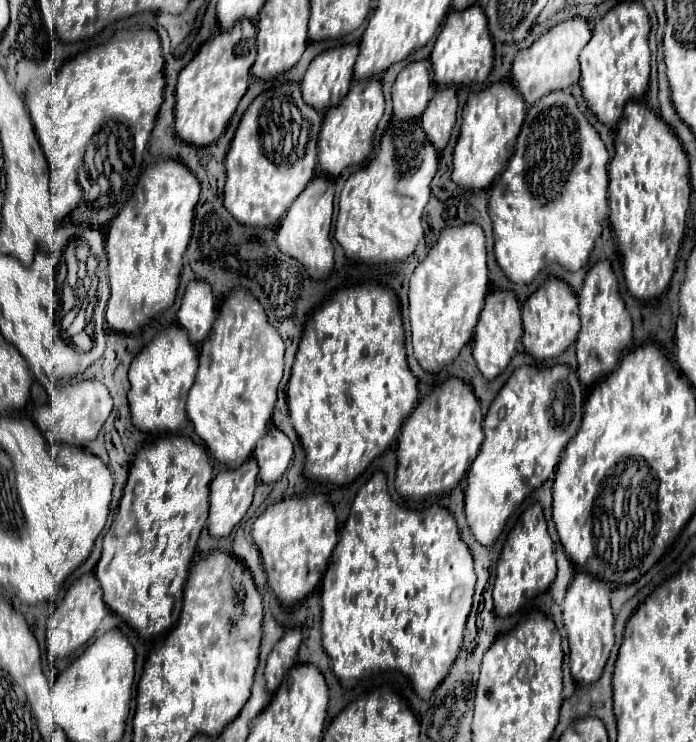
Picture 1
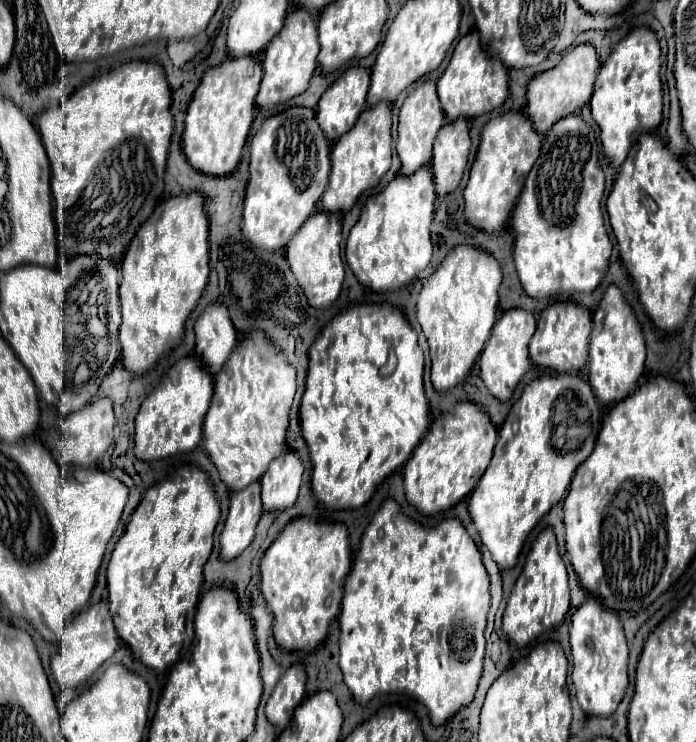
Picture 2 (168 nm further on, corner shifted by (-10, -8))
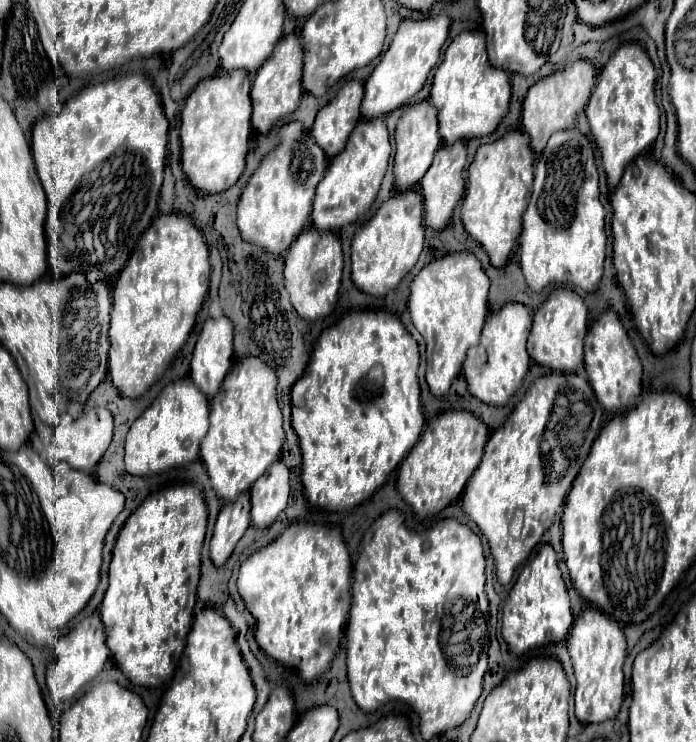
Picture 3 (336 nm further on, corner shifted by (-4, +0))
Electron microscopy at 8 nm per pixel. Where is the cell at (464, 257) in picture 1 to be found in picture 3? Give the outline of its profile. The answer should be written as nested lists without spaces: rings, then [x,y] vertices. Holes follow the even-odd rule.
[[[464,250],[432,260],[410,284],[410,316],[416,330],[426,342],[428,372],[426,382],[434,396],[444,396],[452,380],[460,374],[468,348],[480,340],[480,332],[488,314],[490,280],[480,260]]]

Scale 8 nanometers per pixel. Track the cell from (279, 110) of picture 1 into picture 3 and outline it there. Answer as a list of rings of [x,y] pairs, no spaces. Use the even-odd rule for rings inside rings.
[[[300,122],[278,126],[278,144],[270,150],[252,178],[248,180],[238,202],[238,230],[244,240],[258,244],[270,254],[284,254],[292,240],[306,228],[312,212],[314,190],[326,172],[328,158]]]

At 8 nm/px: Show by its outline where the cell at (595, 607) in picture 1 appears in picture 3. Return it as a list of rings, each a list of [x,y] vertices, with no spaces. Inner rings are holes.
[[[588,606],[574,620],[568,632],[566,646],[576,676],[576,718],[582,724],[590,724],[590,722],[604,722],[616,716],[624,698],[622,664],[626,658],[626,638],[618,622],[612,620],[612,616],[604,614],[602,610]]]

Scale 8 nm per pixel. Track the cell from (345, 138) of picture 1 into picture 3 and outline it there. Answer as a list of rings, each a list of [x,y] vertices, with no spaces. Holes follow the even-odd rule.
[[[378,116],[372,120],[360,118],[344,150],[332,158],[332,164],[328,164],[326,168],[324,180],[320,180],[316,188],[316,198],[314,198],[314,208],[312,208],[312,222],[314,222],[312,226],[316,230],[338,232],[342,226],[352,224],[360,216],[366,214],[388,170],[390,150],[392,148],[390,148],[384,116]]]

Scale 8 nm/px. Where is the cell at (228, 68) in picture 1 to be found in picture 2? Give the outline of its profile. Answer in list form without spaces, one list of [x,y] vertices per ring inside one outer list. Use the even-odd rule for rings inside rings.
[[[228,58],[226,62],[222,62],[220,66],[210,68],[198,90],[194,92],[194,98],[188,106],[186,112],[186,126],[184,126],[184,134],[182,134],[182,148],[184,154],[190,162],[192,168],[196,168],[202,174],[208,176],[226,176],[226,172],[234,172],[234,168],[238,166],[238,160],[242,158],[242,150],[254,120],[254,100],[258,94],[258,84],[262,80],[262,68],[260,68],[260,58]]]

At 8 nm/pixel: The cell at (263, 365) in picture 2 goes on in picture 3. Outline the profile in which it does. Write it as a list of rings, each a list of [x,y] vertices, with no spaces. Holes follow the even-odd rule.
[[[244,356],[234,360],[228,376],[220,386],[220,392],[210,400],[210,428],[200,444],[200,458],[206,464],[214,492],[224,502],[236,500],[240,492],[248,490],[254,484],[254,480],[260,478],[274,460],[280,458],[280,448],[284,444],[284,430],[282,430],[282,412],[278,408],[276,388],[278,388],[276,372],[272,372],[272,368],[264,364],[264,360],[256,356]]]

